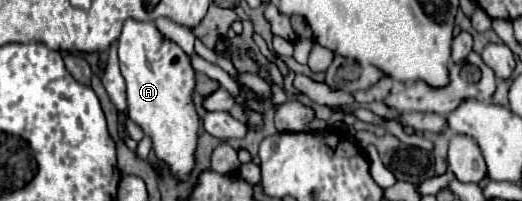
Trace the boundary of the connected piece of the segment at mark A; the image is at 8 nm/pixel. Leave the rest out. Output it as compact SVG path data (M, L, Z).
M129 18L117 40L121 74L127 84L127 116L143 128L153 140L153 150L179 180L187 180L193 170L193 152L197 146L199 116L191 104L195 88L195 72L189 56L155 28L153 22Z

